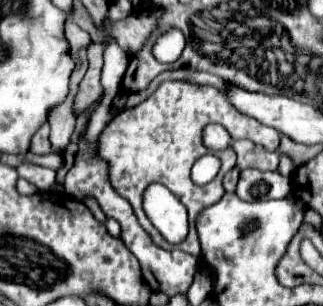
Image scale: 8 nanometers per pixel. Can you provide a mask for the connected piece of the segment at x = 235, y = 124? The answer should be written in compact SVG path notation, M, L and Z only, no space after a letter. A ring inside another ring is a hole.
M164 82L154 92L154 96L150 96L148 100L144 100L142 104L138 104L134 108L126 108L116 118L112 118L112 122L100 134L100 156L106 162L110 162L110 176L112 176L114 188L132 204L140 226L152 236L154 244L158 244L164 250L184 250L188 254L200 256L200 244L198 244L196 228L194 228L196 214L200 210L204 210L204 206L210 206L212 202L218 202L222 198L222 194L224 194L222 178L228 170L232 170L236 166L237 156L232 148L218 150L218 152L214 152L222 162L218 176L204 188L196 186L192 182L192 178L190 178L192 164L200 156L212 152L202 142L203 128L210 123L221 124L232 134L234 140L252 140L256 144L262 144L270 152L276 151L280 144L279 132L258 121L247 119L245 115L240 115L240 112L230 104L230 100L224 96L224 92L220 92L214 86L198 86L198 84L190 82ZM176 142L188 142L188 144L178 146ZM132 156L134 158L150 156L150 158L136 158L136 162L130 162ZM152 182L164 184L188 210L188 220L190 220L188 240L180 242L178 246L172 246L170 242L166 242L162 238L162 234L158 230L154 230L154 226L148 222L148 218L142 210L142 194L144 194L146 186Z

